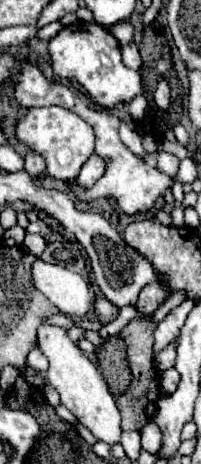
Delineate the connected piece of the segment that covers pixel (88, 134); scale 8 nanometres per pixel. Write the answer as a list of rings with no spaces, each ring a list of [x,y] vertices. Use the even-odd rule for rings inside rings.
[[[60,106],[46,108],[30,108],[26,118],[20,120],[16,128],[18,138],[28,144],[30,150],[38,152],[46,160],[46,176],[58,180],[74,180],[82,168],[82,164],[94,154],[94,132],[92,126],[86,124],[74,112]]]

